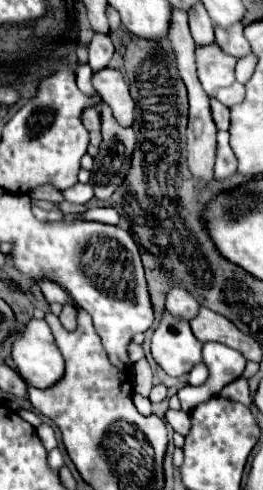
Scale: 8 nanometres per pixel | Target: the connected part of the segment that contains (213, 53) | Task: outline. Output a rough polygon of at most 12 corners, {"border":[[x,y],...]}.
{"border":[[215,42],[195,46],[197,76],[209,96],[235,82],[237,58]]}

